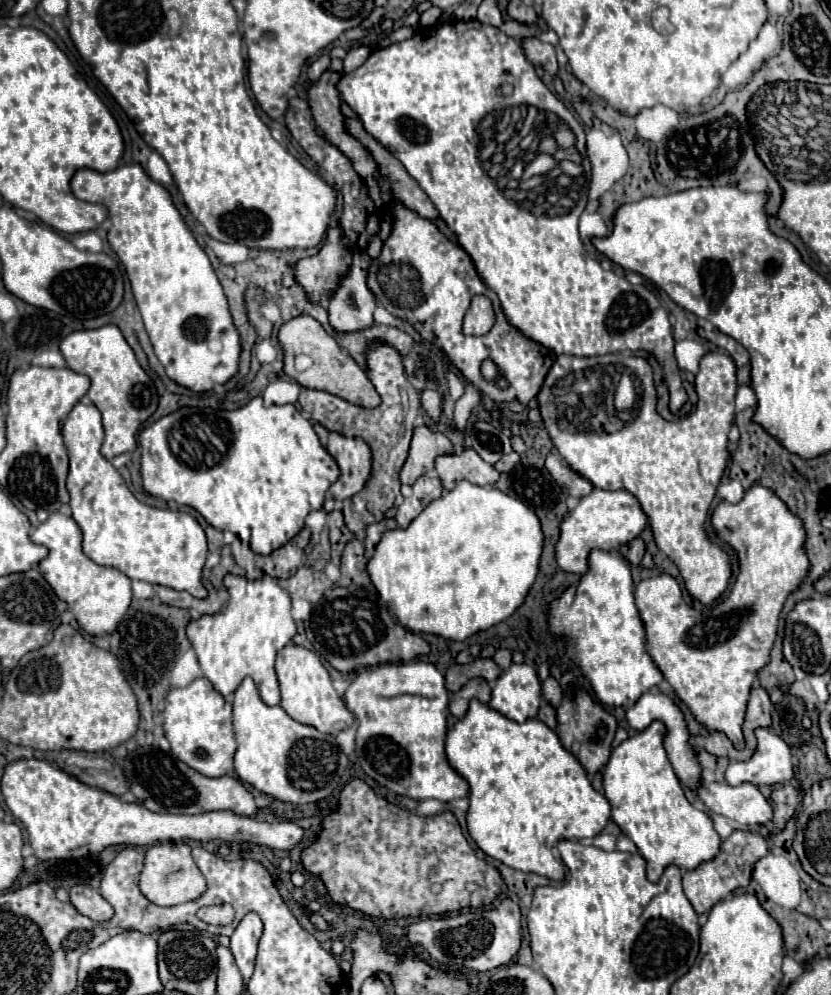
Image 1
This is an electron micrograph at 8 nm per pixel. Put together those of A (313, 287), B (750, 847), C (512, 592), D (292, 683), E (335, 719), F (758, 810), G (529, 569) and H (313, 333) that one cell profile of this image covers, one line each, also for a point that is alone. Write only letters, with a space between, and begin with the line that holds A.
A
B
C G
D E
F
H

